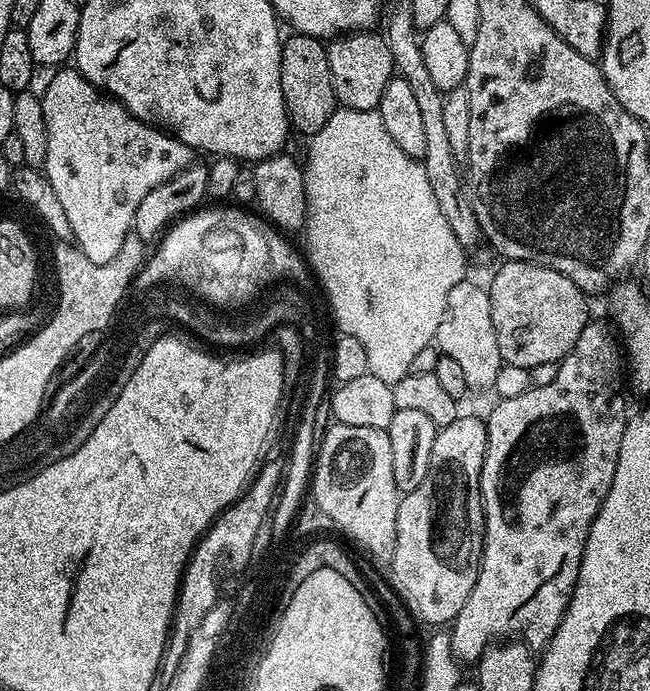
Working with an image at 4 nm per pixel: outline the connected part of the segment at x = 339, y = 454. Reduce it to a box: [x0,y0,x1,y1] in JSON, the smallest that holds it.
[310,423,402,561]

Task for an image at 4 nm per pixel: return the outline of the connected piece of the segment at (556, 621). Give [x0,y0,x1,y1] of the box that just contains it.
[450,322,630,662]

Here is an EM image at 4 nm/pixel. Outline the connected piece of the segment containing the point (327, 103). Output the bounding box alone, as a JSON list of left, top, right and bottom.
[281,34,338,138]

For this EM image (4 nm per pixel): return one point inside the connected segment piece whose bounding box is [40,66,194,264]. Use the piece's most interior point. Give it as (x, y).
(101, 160)

